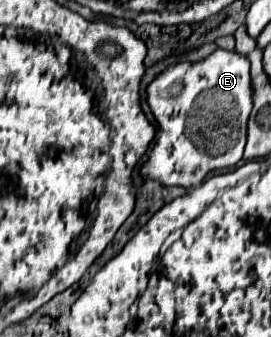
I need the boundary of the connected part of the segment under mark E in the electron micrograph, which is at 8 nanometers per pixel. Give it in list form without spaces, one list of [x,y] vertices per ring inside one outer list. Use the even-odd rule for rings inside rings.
[[[216,48],[210,56],[198,62],[178,62],[158,74],[148,84],[146,92],[152,114],[160,126],[160,136],[156,138],[148,160],[140,168],[140,176],[144,180],[194,190],[214,170],[232,168],[242,160],[246,144],[246,122],[252,112],[254,98],[250,60],[246,54]],[[176,80],[184,82],[184,92],[178,98],[168,98],[166,90]]]

